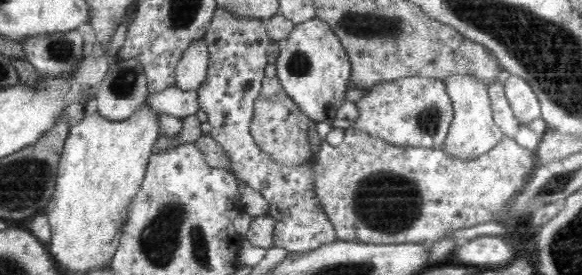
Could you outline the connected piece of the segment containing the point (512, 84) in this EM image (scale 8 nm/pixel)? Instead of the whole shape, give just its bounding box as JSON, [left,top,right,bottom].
[503,74,541,124]

